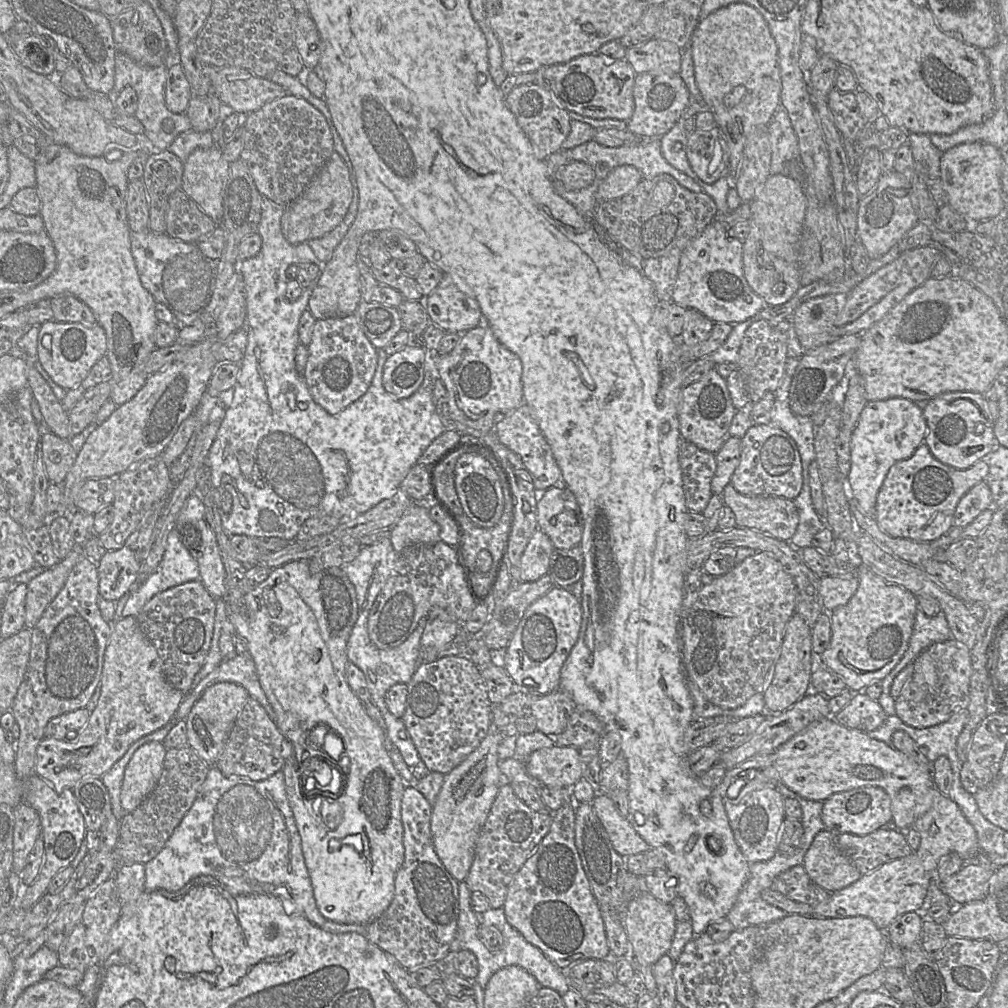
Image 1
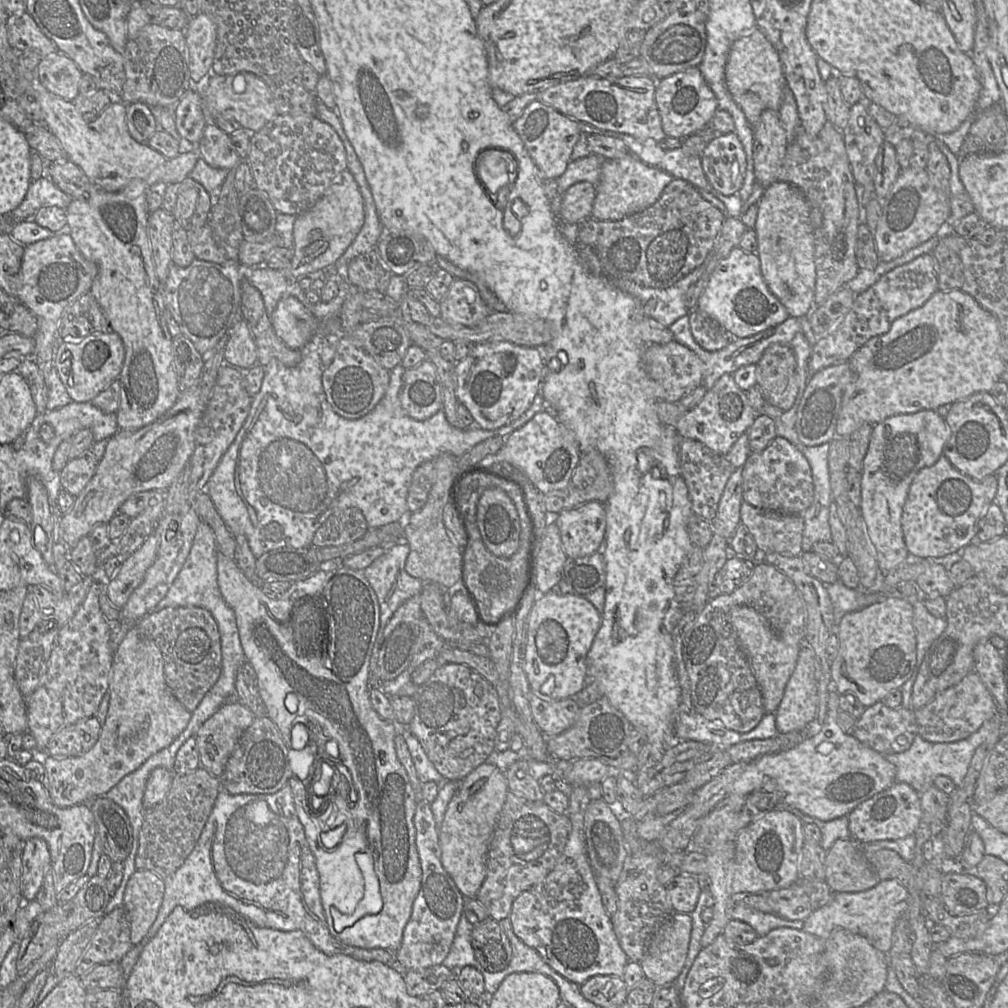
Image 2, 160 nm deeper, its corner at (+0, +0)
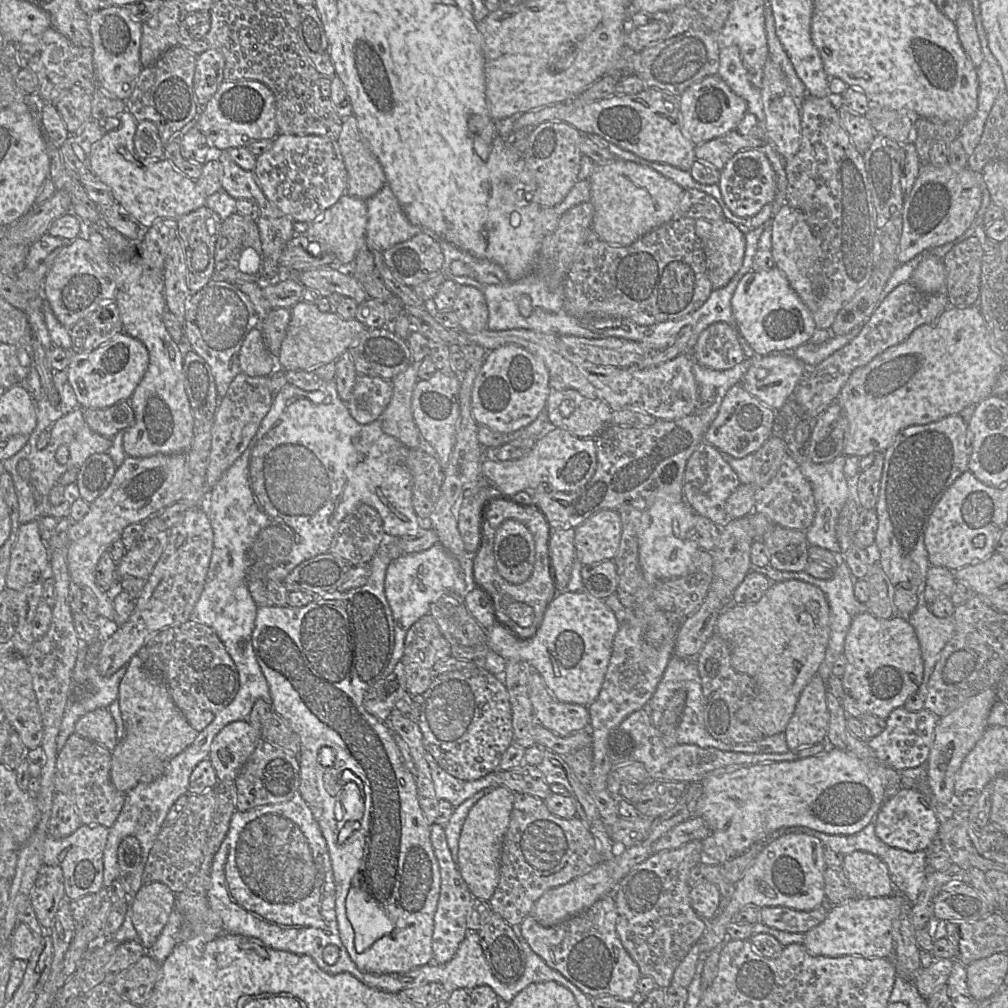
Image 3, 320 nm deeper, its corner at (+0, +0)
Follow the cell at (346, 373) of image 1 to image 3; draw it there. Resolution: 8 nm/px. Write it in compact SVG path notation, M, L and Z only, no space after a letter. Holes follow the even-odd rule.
M358 375L350 400L346 401L351 415L361 424L370 424L381 419L393 396L393 382L381 377Z

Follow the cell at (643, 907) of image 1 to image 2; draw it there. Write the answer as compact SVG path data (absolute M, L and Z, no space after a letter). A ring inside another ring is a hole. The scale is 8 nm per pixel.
M674 912L657 928L639 962L644 978L652 981L657 987L671 986L674 983L687 958L691 930L691 915L679 912Z

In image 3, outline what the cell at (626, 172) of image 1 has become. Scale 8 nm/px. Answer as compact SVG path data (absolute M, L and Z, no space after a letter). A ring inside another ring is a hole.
M621 159L595 164L589 183L590 202L594 208L591 228L599 238L614 246L629 246L644 234L670 221L684 191L654 169Z

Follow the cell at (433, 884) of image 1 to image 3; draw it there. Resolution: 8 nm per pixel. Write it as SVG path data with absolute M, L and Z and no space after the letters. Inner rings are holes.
M434 823L430 826L430 839L441 876L440 895L434 914L434 930L432 935L433 958L431 963L445 964L454 957L468 933L468 916L475 898L472 896L453 860L447 843L445 829L439 823Z

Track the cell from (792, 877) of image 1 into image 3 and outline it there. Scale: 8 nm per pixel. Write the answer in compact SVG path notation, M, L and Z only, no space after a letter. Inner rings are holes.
M825 899L818 907L810 911L799 911L782 906L761 908L761 922L777 930L806 933L822 923L834 904Z

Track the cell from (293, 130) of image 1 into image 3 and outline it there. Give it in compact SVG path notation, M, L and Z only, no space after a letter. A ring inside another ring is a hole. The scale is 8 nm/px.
M278 134L272 147L256 157L253 172L268 200L293 221L311 223L347 193L348 173L340 147L327 136Z

